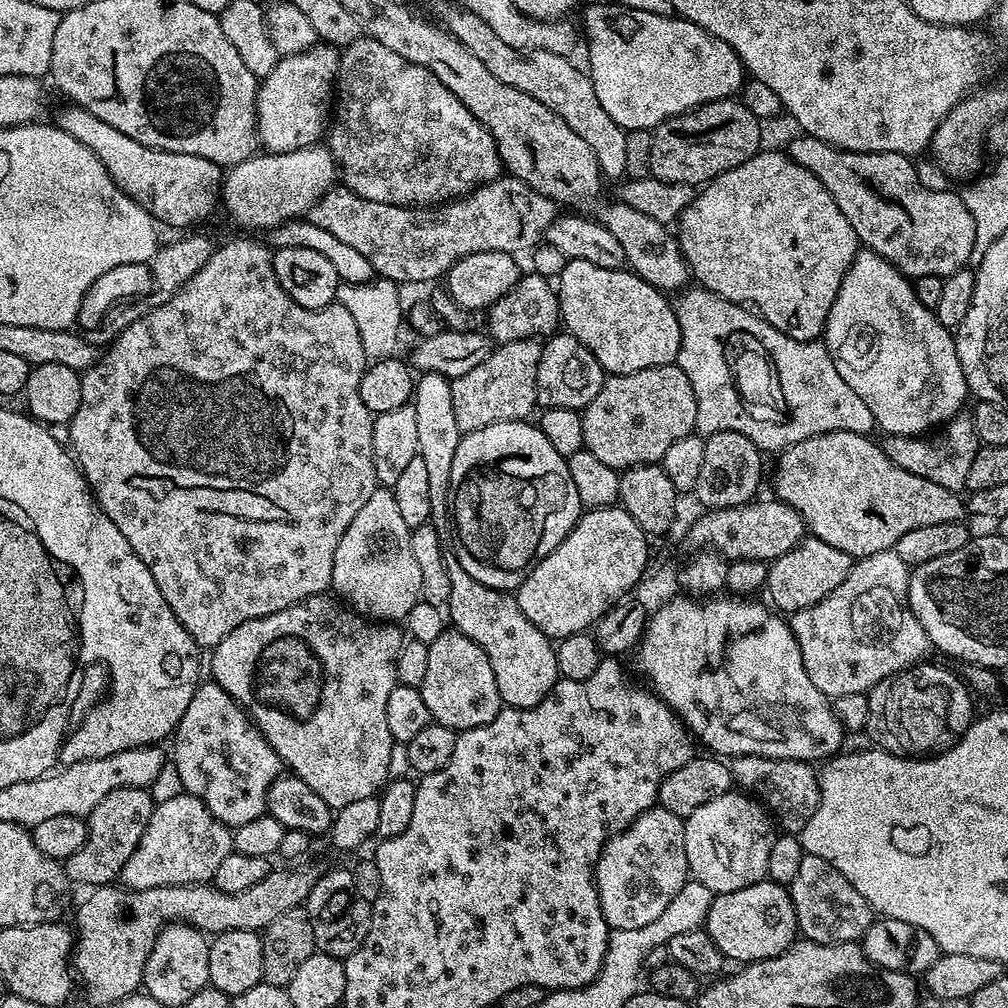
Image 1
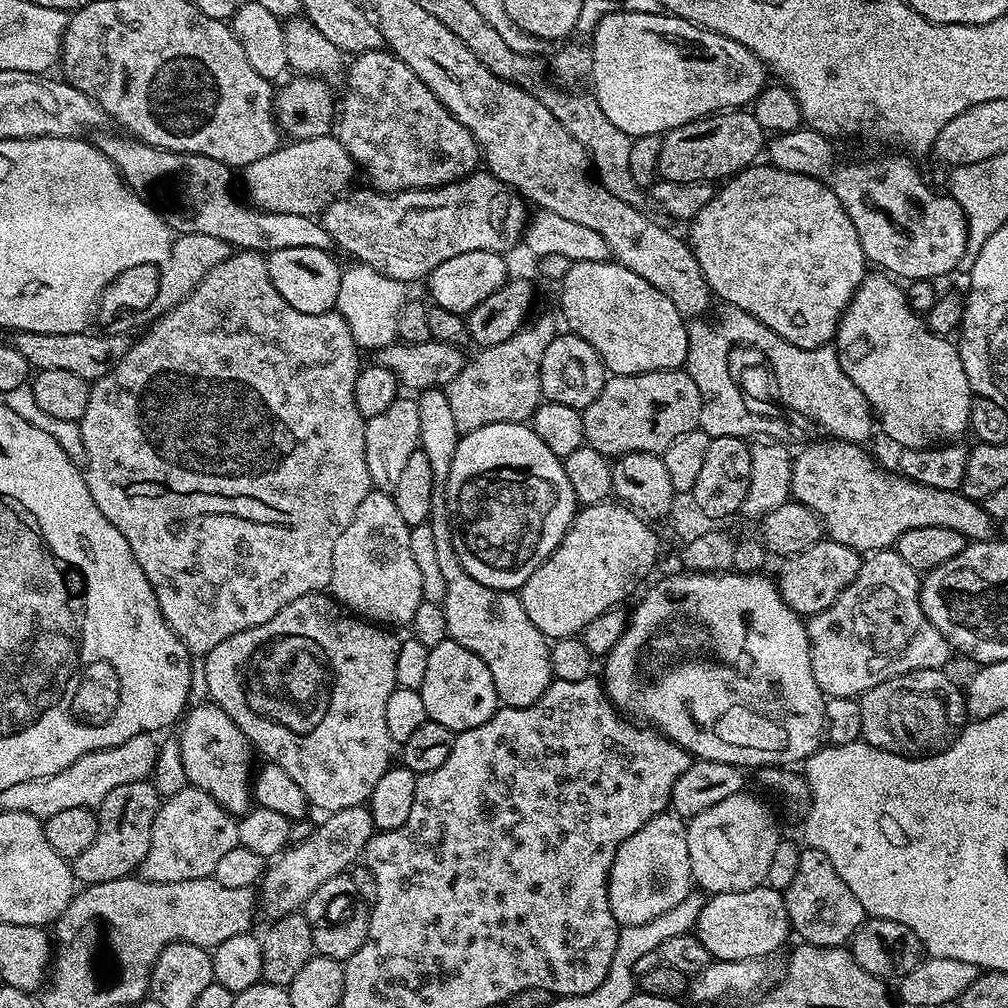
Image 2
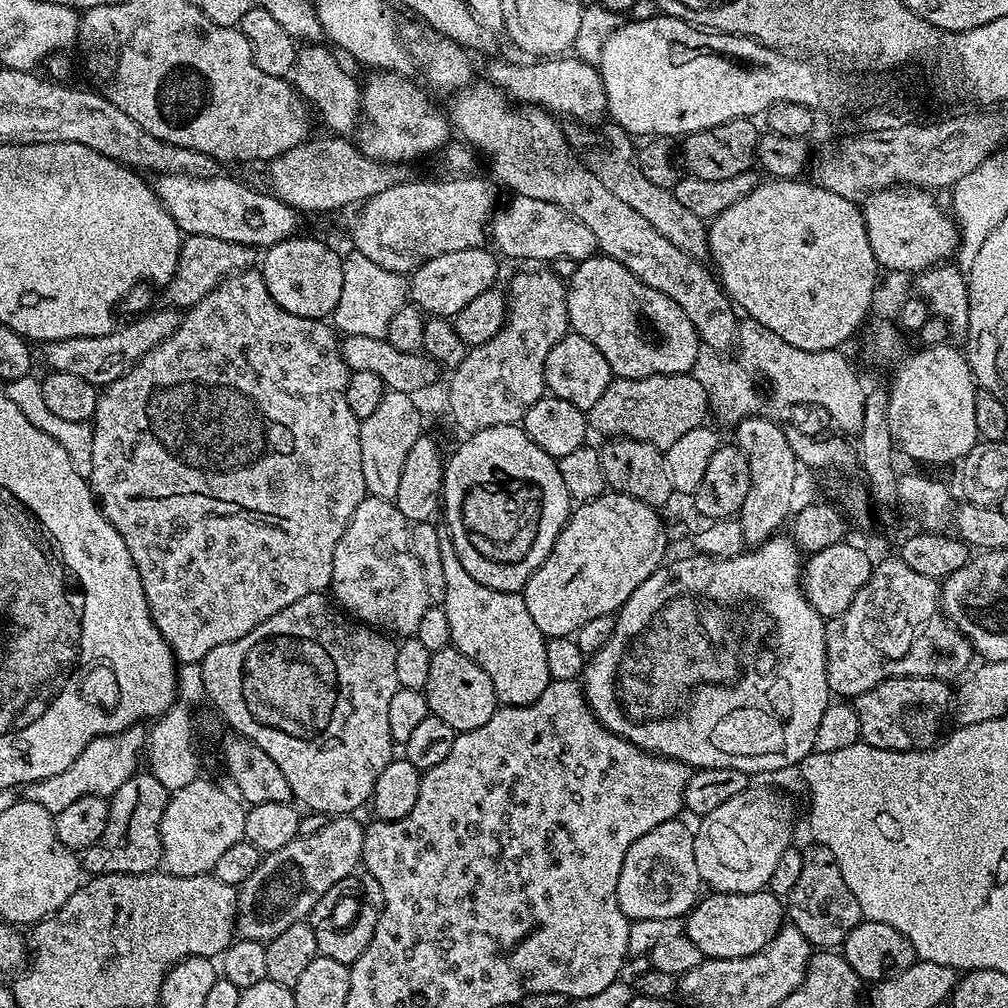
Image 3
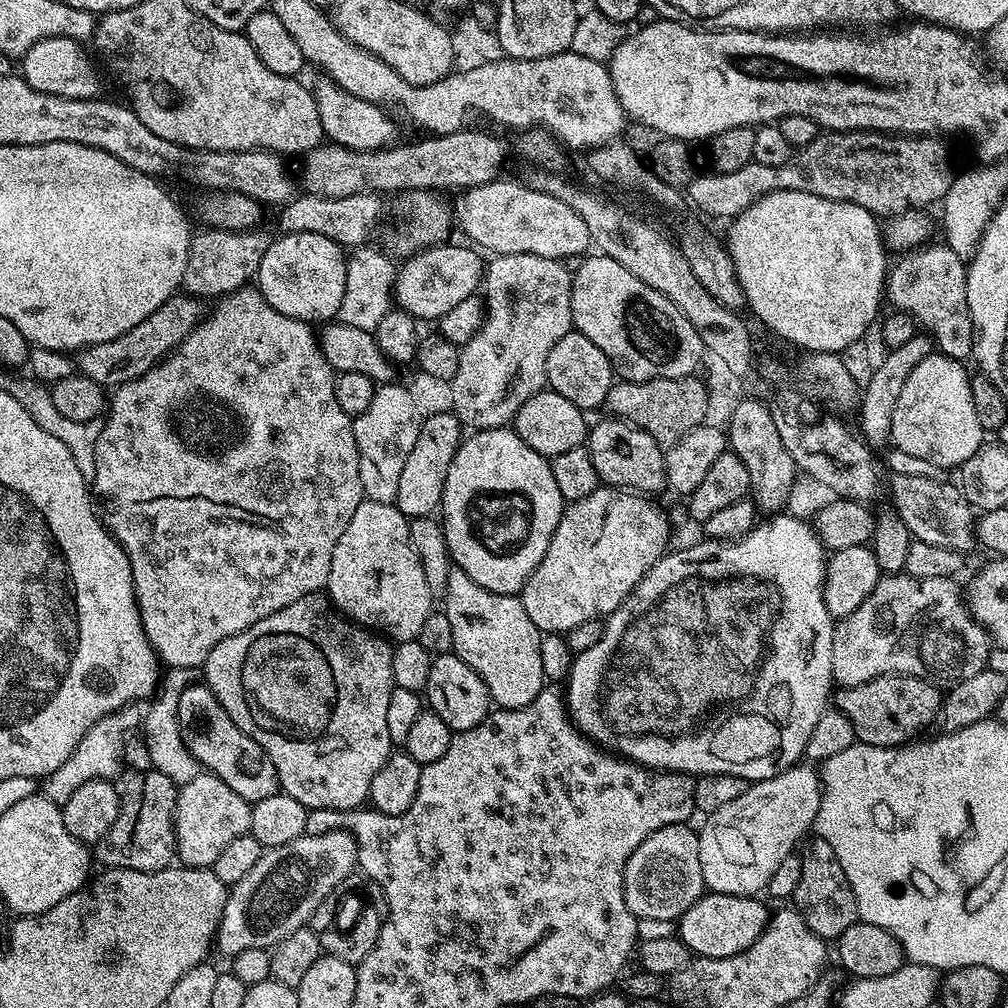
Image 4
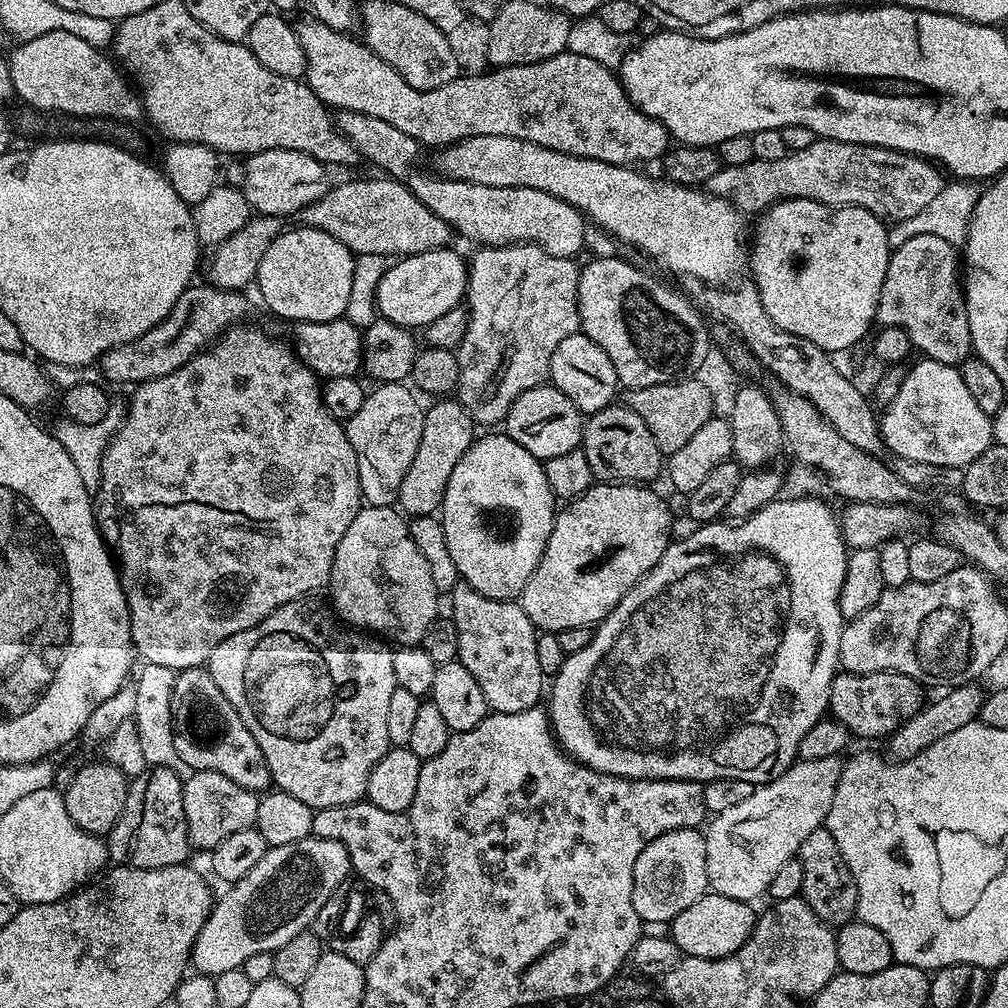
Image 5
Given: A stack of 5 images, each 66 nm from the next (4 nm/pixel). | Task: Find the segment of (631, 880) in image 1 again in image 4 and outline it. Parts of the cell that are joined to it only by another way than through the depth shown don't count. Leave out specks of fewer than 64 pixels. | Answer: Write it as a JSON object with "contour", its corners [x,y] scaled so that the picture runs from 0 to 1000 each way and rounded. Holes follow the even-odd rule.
{"contour":[[[682,816],[657,819],[621,855],[619,890],[621,899],[632,913],[670,913],[688,895],[699,888],[696,855],[692,851],[694,830]]]}

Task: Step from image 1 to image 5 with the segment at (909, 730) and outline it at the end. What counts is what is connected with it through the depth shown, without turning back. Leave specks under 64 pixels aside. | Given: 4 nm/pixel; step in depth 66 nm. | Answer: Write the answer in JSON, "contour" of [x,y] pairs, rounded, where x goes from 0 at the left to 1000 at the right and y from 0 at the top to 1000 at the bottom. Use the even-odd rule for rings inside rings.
{"contour":[[[830,666],[823,677],[821,689],[821,706],[824,713],[829,714],[846,731],[854,730],[857,734],[873,734],[890,726],[919,697],[918,680],[890,667],[850,667]]]}

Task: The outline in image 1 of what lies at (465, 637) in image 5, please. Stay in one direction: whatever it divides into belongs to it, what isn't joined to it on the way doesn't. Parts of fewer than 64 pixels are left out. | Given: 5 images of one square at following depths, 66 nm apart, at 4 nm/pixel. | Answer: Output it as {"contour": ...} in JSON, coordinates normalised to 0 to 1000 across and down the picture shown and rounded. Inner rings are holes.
{"contour":[[[422,369],[412,378],[409,386],[407,400],[411,403],[412,419],[415,426],[415,446],[414,452],[419,454],[423,462],[425,484],[427,486],[427,510],[428,519],[432,524],[440,526],[446,520],[446,462],[450,462],[450,446],[454,446],[454,438],[458,430],[454,427],[454,419],[450,415],[450,393],[448,391],[448,378],[443,373],[434,369]],[[451,547],[440,549],[442,569],[446,569],[446,593],[442,600],[442,611],[447,622],[462,633],[474,637],[490,665],[490,677],[494,677],[497,695],[506,702],[529,702],[546,688],[546,685],[557,674],[552,656],[549,636],[514,601],[507,586],[487,583],[474,573],[466,573],[462,565],[452,557]]]}

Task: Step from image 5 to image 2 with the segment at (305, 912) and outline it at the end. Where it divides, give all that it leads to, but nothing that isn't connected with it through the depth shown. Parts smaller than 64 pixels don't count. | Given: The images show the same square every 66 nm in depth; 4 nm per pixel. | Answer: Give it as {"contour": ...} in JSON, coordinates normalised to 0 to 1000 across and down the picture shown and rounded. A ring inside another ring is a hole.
{"contour":[[[360,798],[347,800],[343,804],[324,807],[320,813],[318,817],[314,816],[311,820],[308,831],[283,841],[265,858],[256,878],[256,901],[261,908],[262,905],[266,908],[267,914],[279,913],[281,909],[286,909],[290,905],[298,905],[304,891],[308,891],[308,887],[312,887],[312,883],[315,883],[315,879],[319,879],[319,875],[323,875],[323,871],[342,868],[360,850],[361,840],[367,835],[371,824],[368,802]]]}

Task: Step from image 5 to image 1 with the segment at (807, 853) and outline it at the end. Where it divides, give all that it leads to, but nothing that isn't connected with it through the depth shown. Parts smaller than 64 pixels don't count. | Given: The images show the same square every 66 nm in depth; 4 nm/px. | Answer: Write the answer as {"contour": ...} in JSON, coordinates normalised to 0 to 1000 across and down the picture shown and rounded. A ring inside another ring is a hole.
{"contour":[[[799,848],[792,859],[788,875],[781,878],[782,886],[788,895],[790,920],[799,933],[813,937],[844,937],[856,934],[859,923],[863,923],[867,906],[863,895],[819,855],[819,851]]]}

